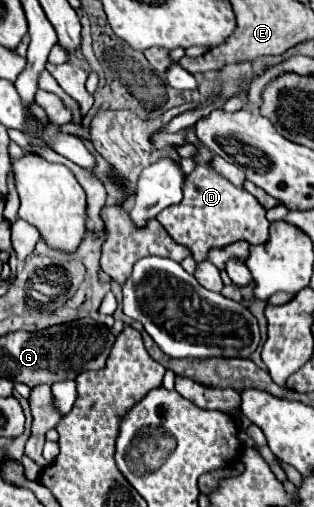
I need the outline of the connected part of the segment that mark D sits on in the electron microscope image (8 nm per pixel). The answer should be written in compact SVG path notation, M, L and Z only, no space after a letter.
M197 165L193 173L189 173L189 181L185 183L183 201L163 209L157 219L167 229L167 233L181 245L193 251L193 259L201 263L207 257L211 247L223 247L233 241L245 239L249 243L261 243L269 237L269 221L265 217L265 207L245 189L231 185L213 169L205 169L205 165Z

